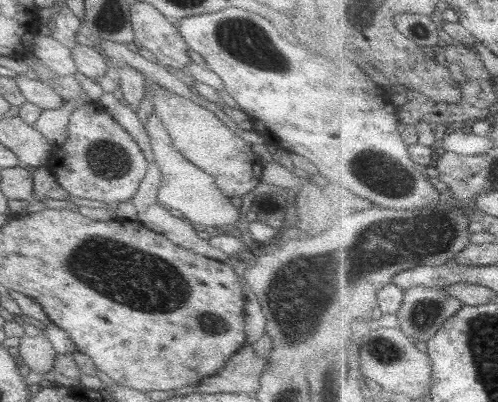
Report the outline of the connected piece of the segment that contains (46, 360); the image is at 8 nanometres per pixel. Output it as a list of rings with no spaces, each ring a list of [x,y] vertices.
[[[44,333],[31,337],[23,335],[17,346],[17,352],[18,362],[25,364],[31,372],[37,372],[37,374],[48,372],[52,368],[56,355]]]

